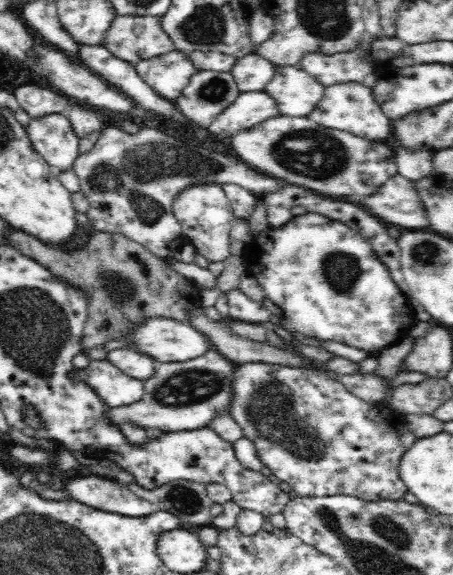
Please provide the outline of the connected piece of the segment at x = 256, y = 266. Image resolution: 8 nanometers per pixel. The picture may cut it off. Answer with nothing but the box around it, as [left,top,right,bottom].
[241,212,417,352]

